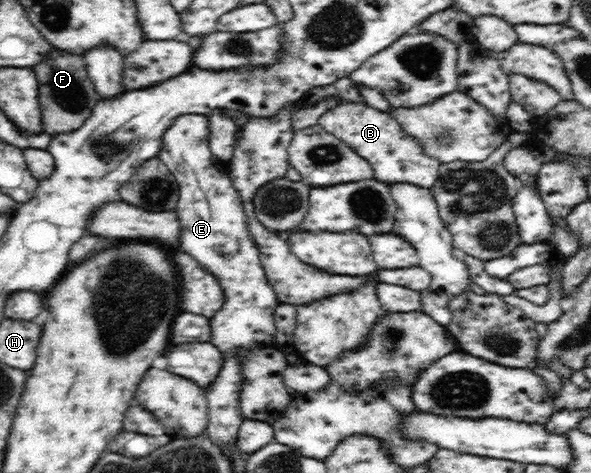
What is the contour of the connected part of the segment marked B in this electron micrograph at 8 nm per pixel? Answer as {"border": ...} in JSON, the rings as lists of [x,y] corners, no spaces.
{"border":[[[364,100],[359,102],[339,101],[327,109],[318,120],[318,125],[337,138],[345,141],[359,156],[369,161],[374,178],[384,183],[409,183],[421,188],[435,184],[439,176],[440,164],[437,159],[425,155],[421,141],[403,131],[397,119],[387,111],[377,110]]]}

